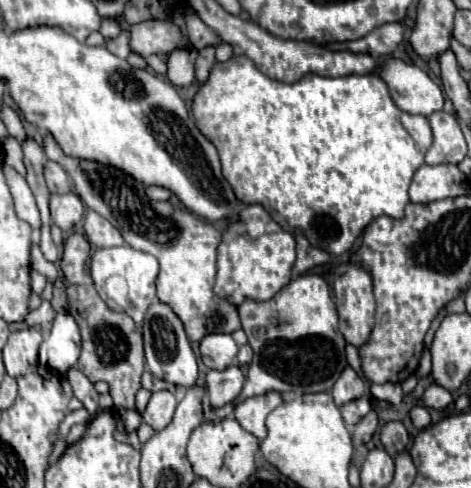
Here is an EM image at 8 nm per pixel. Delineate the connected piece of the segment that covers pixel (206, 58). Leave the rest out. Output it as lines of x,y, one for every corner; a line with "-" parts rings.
208,46
204,50
200,50
198,58
196,58
196,82
198,84
204,84
208,80
208,74
210,74
210,68
214,66
214,48

